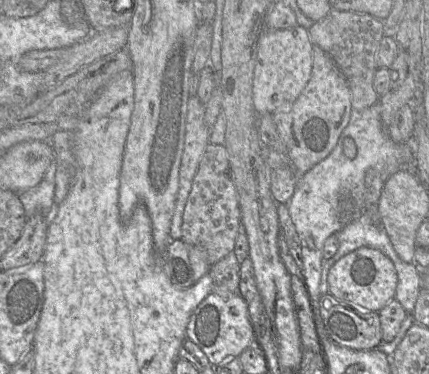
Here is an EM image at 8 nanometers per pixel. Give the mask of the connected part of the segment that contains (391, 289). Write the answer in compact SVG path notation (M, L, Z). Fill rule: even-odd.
M371 247L358 248L336 261L329 270L328 291L335 298L379 312L395 298L398 276L393 262Z

